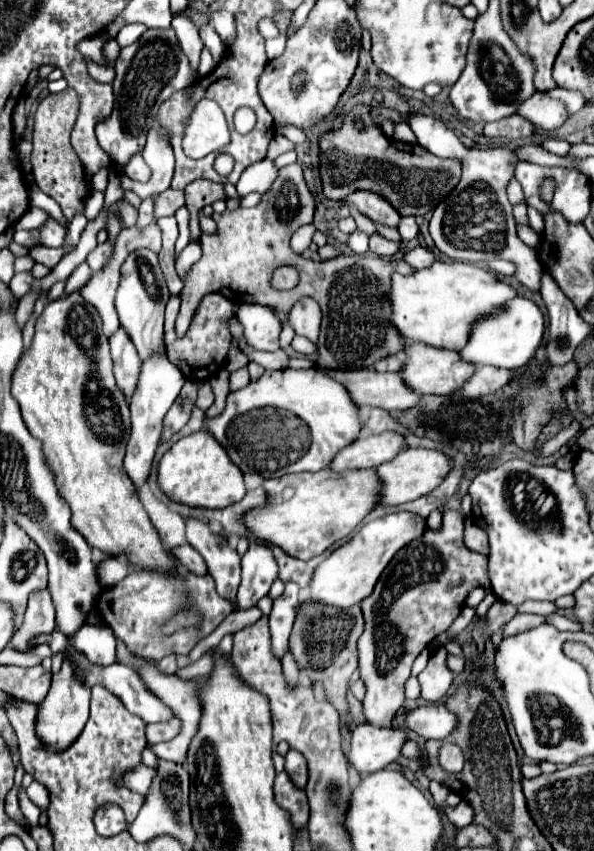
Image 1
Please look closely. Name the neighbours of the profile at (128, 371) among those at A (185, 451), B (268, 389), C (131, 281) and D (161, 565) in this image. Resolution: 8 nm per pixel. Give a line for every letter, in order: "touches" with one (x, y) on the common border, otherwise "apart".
A: apart
B: apart
C: touches (131, 341)
D: touches (113, 372)

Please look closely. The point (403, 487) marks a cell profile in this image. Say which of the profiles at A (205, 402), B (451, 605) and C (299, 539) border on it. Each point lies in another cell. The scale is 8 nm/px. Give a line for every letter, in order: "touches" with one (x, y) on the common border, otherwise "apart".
A: apart
B: apart
C: touches (380, 486)

